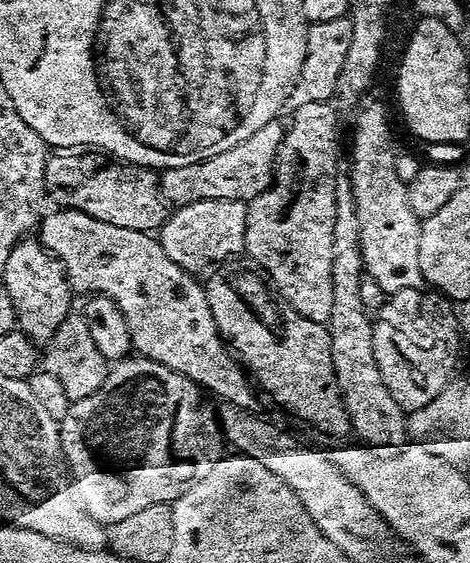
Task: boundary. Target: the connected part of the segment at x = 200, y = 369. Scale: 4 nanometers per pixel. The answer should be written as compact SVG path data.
M54 208L51 211L47 218L45 215L41 219L36 238L42 243L43 250L57 259L71 291L78 293L79 290L82 296L111 298L128 324L133 349L141 357L156 360L185 378L192 379L203 391L211 390L216 397L223 398L220 399L223 403L238 406L242 410L250 410L254 406L255 387L242 363L222 341L222 335L216 328L216 320L206 299L203 283L198 283L194 279L197 277L191 271L172 264L157 237L151 236L145 230L116 228L116 224L104 224L104 220L96 220L75 210Z

